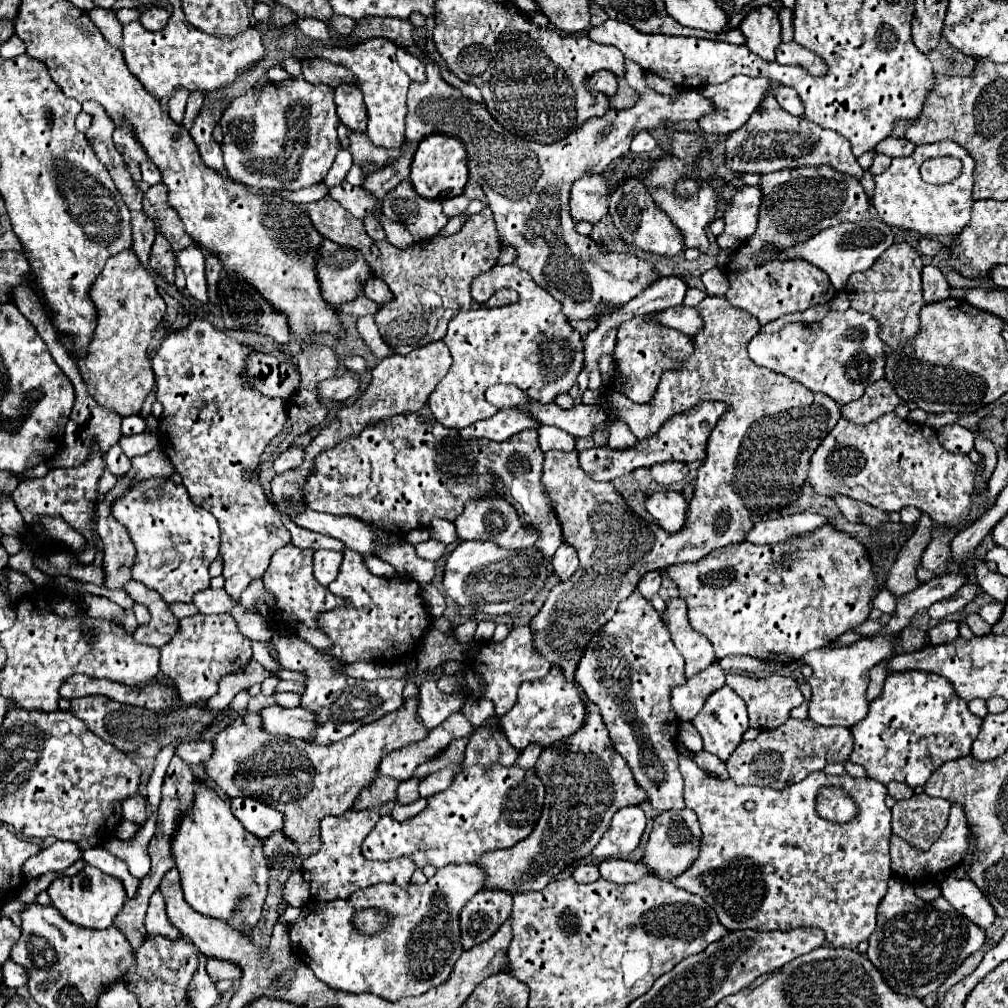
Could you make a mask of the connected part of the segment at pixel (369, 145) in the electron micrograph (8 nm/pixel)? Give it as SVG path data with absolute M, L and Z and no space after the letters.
M349 132L349 150L353 154L353 164L361 166L365 176L379 172L381 168L395 162L407 144L409 142L399 148L379 148L369 140L367 132Z

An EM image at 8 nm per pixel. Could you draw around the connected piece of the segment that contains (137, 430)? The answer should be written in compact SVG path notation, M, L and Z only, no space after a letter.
M129 416L129 418L123 418L123 426L121 426L123 436L141 434L143 430L145 430L145 422L141 420L141 416Z

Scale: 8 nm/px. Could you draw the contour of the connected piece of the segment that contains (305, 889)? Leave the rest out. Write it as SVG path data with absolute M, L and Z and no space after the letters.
M299 870L287 878L287 882L283 884L281 896L289 906L303 906L309 900L309 884L305 884Z

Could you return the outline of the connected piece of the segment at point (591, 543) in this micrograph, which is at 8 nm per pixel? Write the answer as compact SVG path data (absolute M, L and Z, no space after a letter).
M707 296L703 302L697 304L697 310L705 322L705 328L695 336L695 352L685 362L681 372L665 372L651 402L633 404L627 396L621 396L619 392L613 390L605 392L605 388L587 390L583 394L585 404L609 406L615 418L627 422L627 426L637 436L637 440L647 440L649 436L659 432L659 426L663 426L671 416L690 410L699 402L719 400L727 404L729 410L725 412L725 416L719 420L719 424L709 436L707 458L703 466L699 466L699 480L695 480L695 494L689 504L689 520L681 532L667 534L657 524L645 522L623 502L623 498L619 496L619 492L613 488L611 482L593 482L581 470L577 450L545 454L543 486L551 494L553 510L563 528L563 540L577 550L581 566L567 582L555 584L555 588L549 592L545 606L531 620L531 628L535 630L537 650L551 664L559 666L563 674L569 676L569 680L573 680L577 660L581 658L581 652L585 644L591 640L593 632L597 632L601 624L613 618L617 604L633 594L637 582L647 572L679 562L697 562L715 548L743 542L749 530L753 528L751 516L781 512L783 508L791 506L801 496L801 488L807 480L809 460L813 452L839 420L839 406L835 400L831 400L825 394L815 394L805 386L785 376L777 376L775 372L769 372L749 360L747 342L761 328L755 316L731 306L723 296Z

